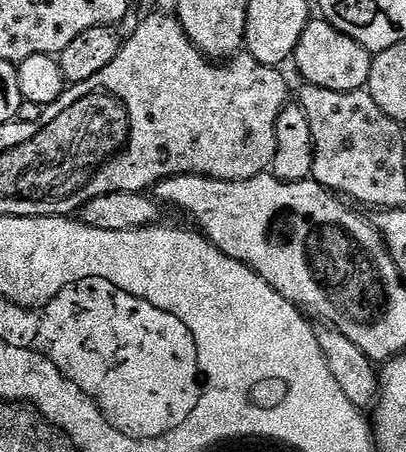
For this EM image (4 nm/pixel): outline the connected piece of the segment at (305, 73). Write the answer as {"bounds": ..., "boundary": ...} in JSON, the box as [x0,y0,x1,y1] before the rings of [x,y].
{"bounds":[295,21,374,92],"boundary":[[[310,21],[301,43],[297,46],[295,63],[297,62],[298,72],[310,82],[310,87],[319,90],[351,92],[368,87],[374,55],[359,45],[353,39],[352,33],[338,28],[332,21],[329,22]]]}

